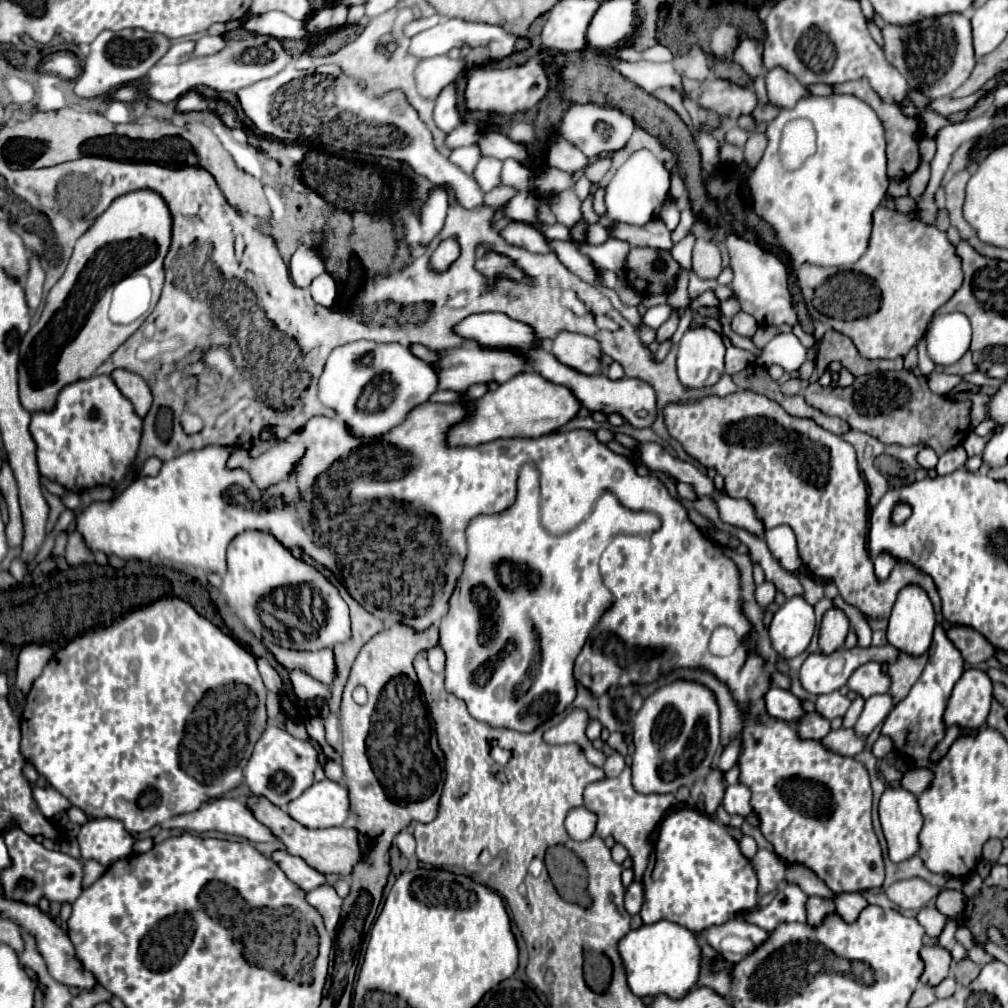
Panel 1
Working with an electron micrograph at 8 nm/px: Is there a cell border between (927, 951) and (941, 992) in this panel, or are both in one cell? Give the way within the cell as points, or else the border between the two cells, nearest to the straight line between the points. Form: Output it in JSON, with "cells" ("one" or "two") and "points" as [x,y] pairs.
{"cells":"two","points":[[934,988],[938,986],[938,984],[940,984],[940,982],[942,982],[944,978],[947,978],[951,973]]}

